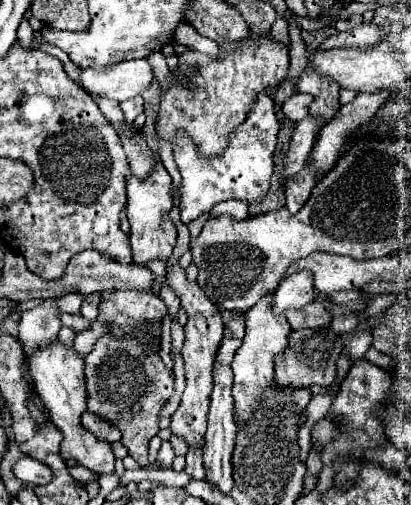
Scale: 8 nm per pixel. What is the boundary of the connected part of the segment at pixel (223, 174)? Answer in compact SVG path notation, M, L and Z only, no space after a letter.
M259 94L251 114L231 134L229 146L223 156L205 160L199 158L199 152L195 152L195 146L191 146L191 140L179 132L177 138L173 140L173 156L177 162L177 168L183 176L181 184L181 220L189 224L203 212L209 212L215 204L223 200L247 200L255 202L261 200L267 194L269 188L269 178L273 174L273 152L277 146L277 132L279 132L279 122L273 110L273 100L267 94Z

